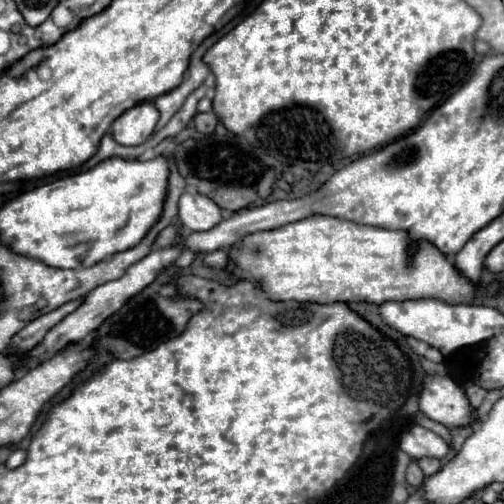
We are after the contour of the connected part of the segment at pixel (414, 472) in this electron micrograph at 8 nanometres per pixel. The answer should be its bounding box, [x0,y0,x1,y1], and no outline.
[406,459,424,487]

